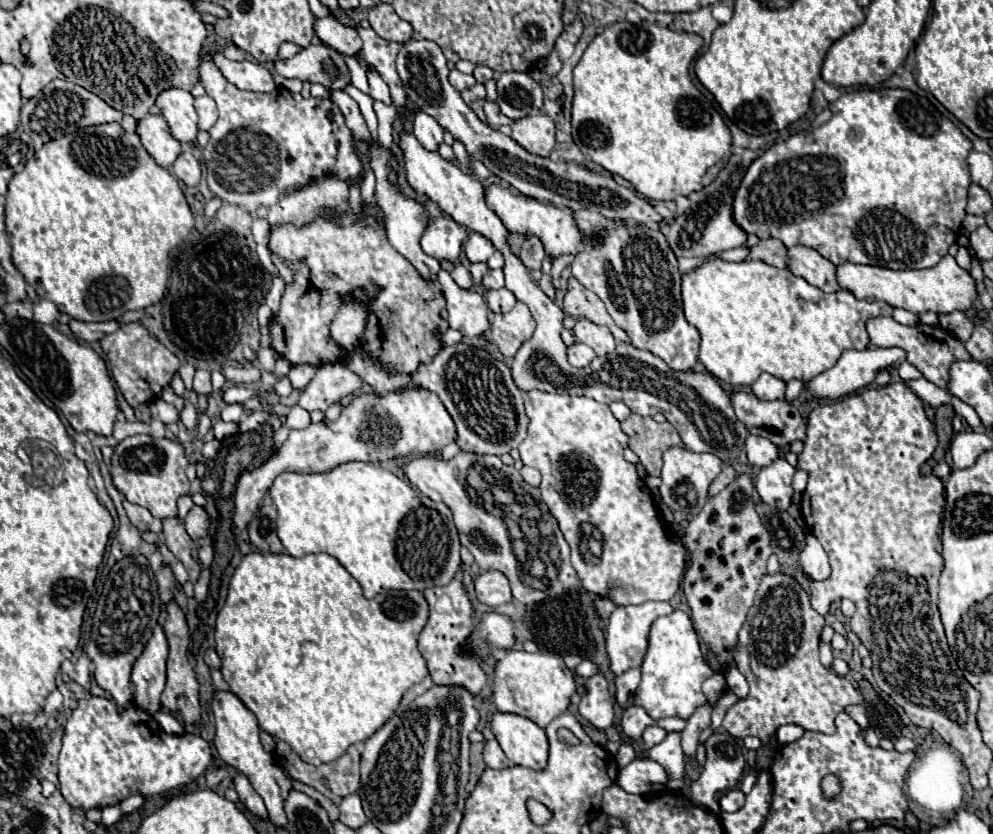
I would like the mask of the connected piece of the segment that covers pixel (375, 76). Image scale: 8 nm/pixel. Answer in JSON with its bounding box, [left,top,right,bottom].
[365,66,393,104]

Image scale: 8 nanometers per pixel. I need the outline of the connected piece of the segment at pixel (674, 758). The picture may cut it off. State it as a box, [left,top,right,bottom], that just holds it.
[647,732,687,794]

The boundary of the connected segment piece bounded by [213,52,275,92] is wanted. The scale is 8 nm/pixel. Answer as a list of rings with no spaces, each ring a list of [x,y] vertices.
[[[219,52],[213,58],[215,58],[215,64],[221,68],[223,76],[237,88],[251,90],[251,92],[273,92],[275,90],[275,82],[263,64],[249,62],[249,60],[231,62]]]

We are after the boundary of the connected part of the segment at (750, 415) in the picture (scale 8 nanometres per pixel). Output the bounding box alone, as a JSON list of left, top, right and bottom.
[731,392,807,446]

